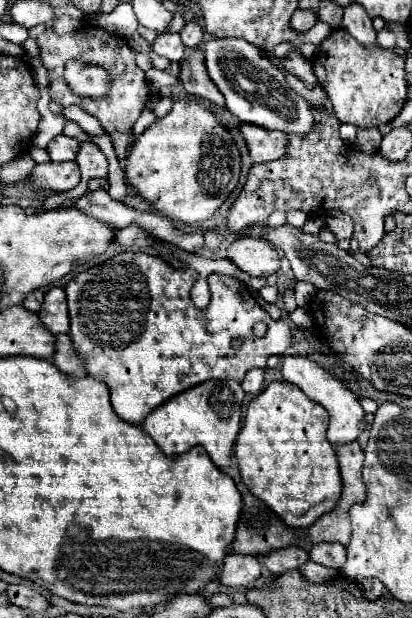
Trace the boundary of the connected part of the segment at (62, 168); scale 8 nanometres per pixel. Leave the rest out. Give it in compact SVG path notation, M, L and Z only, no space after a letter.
M51 161L51 163L35 165L33 171L27 175L27 179L41 189L51 189L51 191L63 193L63 191L69 191L79 185L81 173L79 173L75 161L67 161L67 163Z

